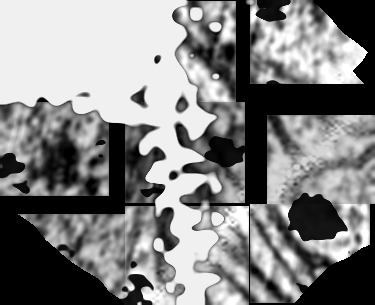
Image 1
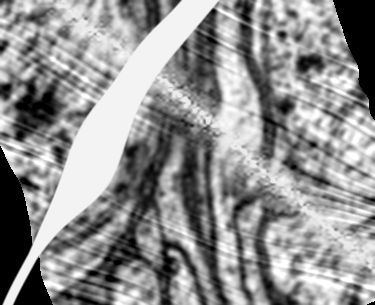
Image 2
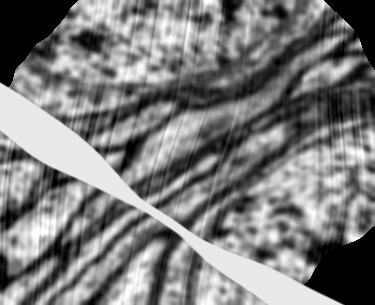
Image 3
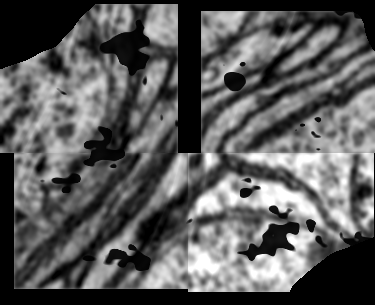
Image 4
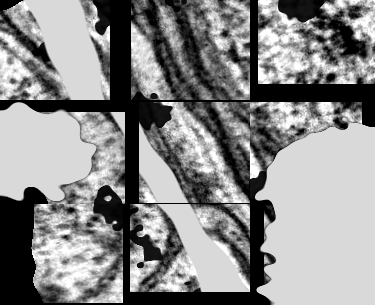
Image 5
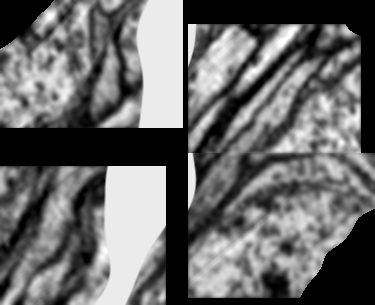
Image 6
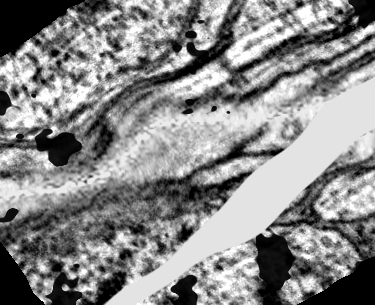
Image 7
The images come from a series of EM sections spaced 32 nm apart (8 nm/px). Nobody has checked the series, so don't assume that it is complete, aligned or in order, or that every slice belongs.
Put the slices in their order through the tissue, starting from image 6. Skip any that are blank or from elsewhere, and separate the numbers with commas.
6, 3, 7, 4, 5, 2, 1

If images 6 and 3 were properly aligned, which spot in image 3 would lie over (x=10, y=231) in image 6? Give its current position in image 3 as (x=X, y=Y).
(x=260, y=56)

